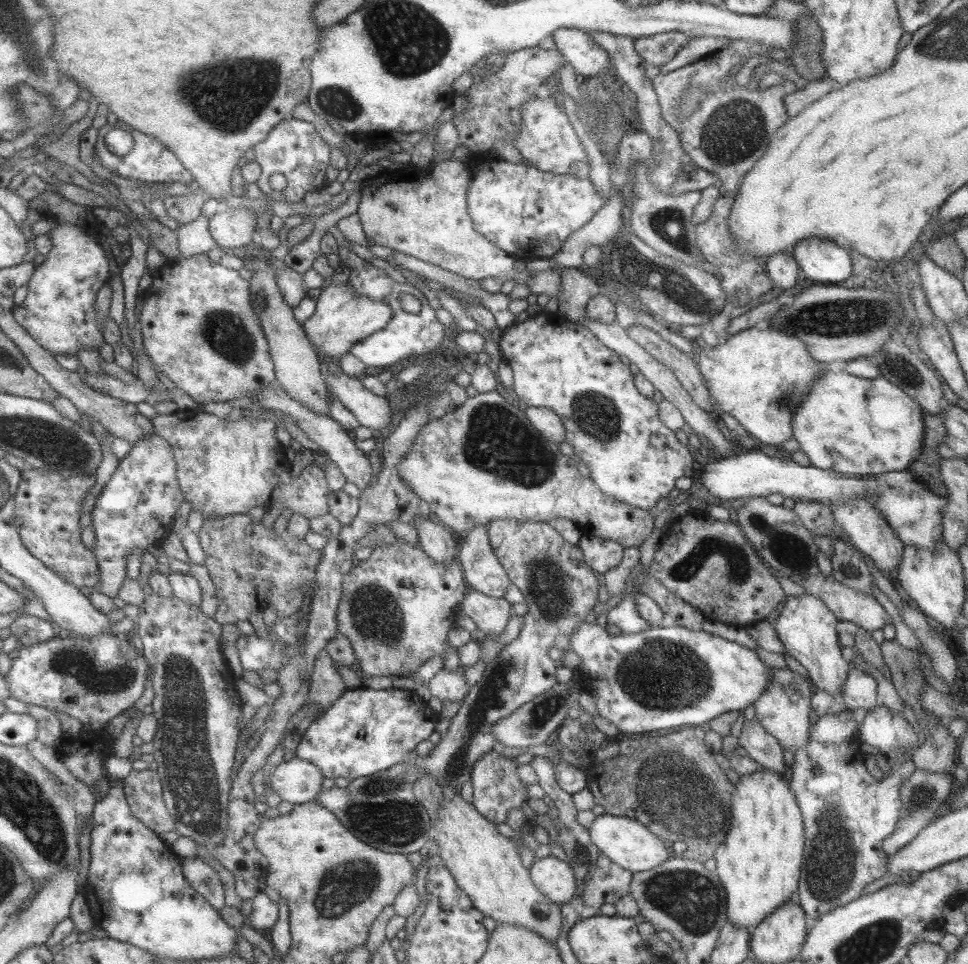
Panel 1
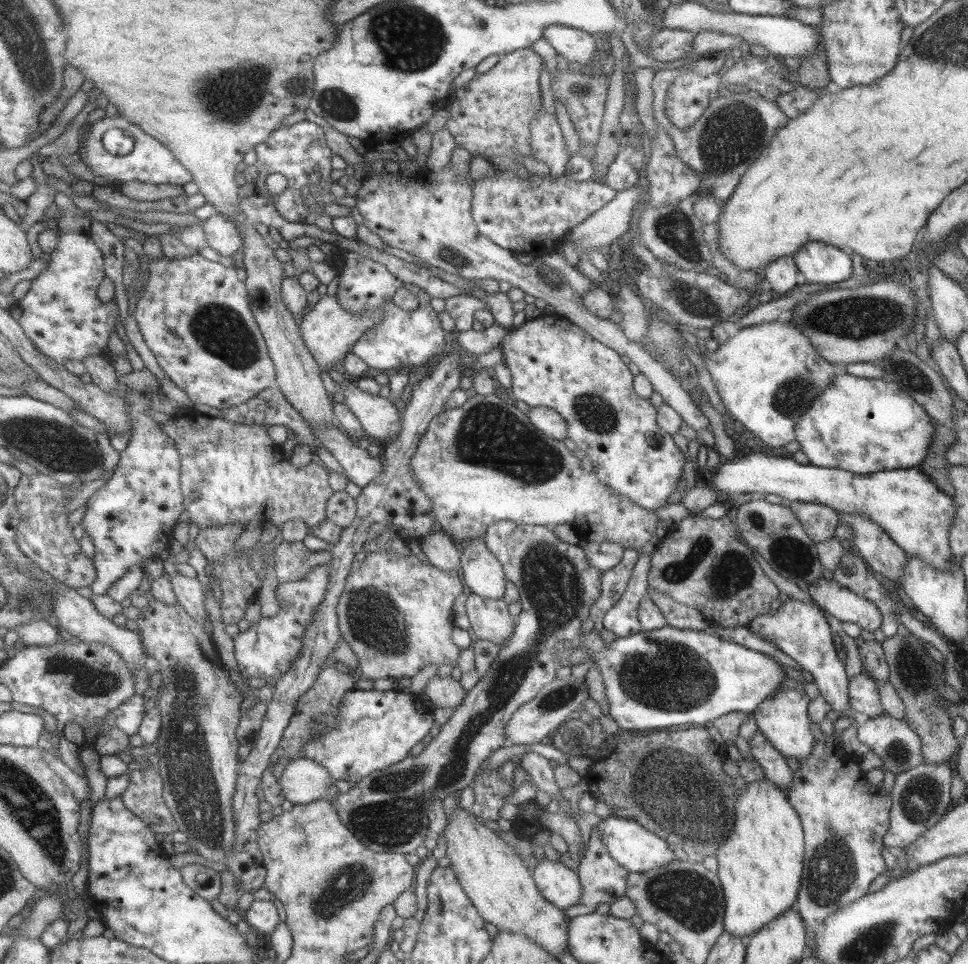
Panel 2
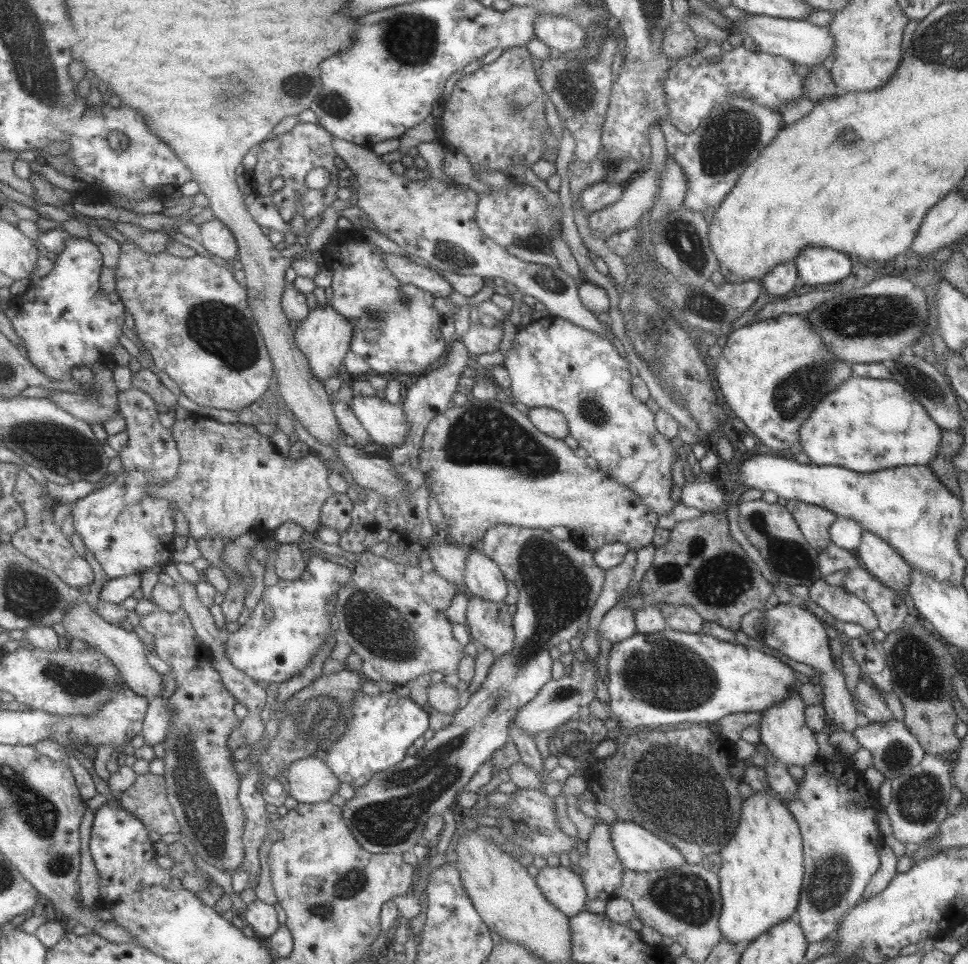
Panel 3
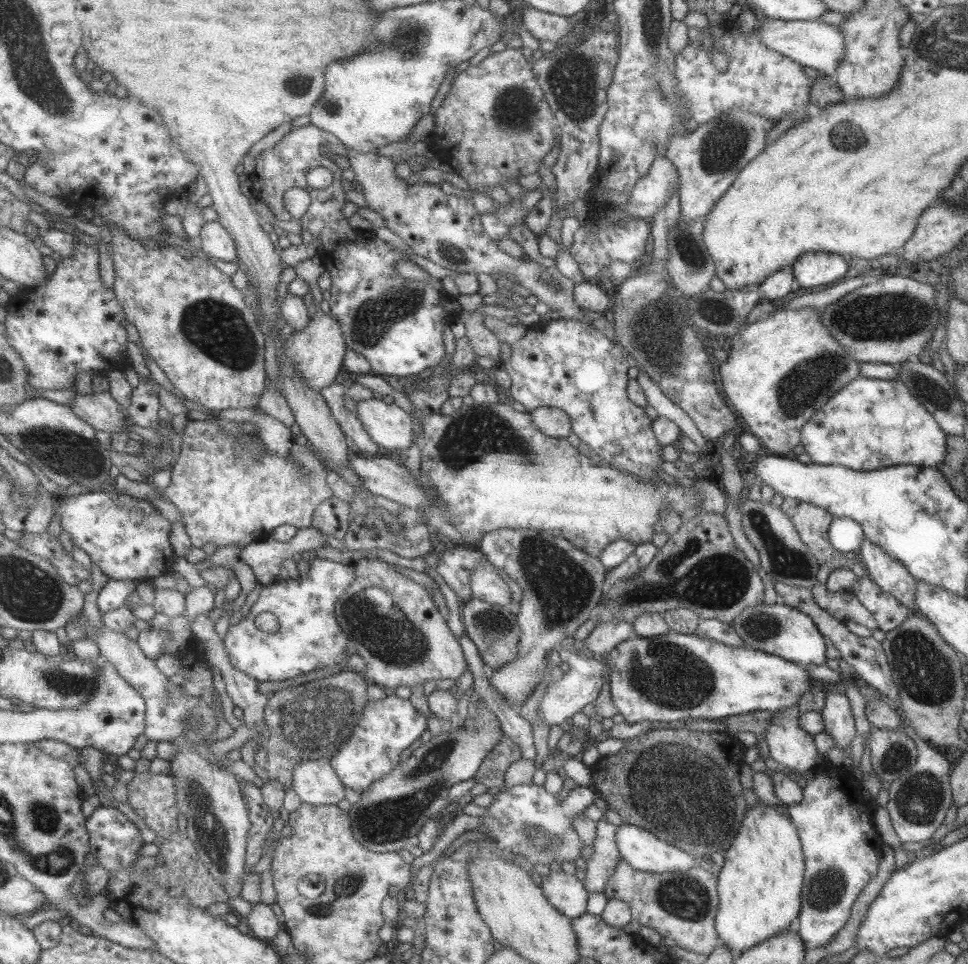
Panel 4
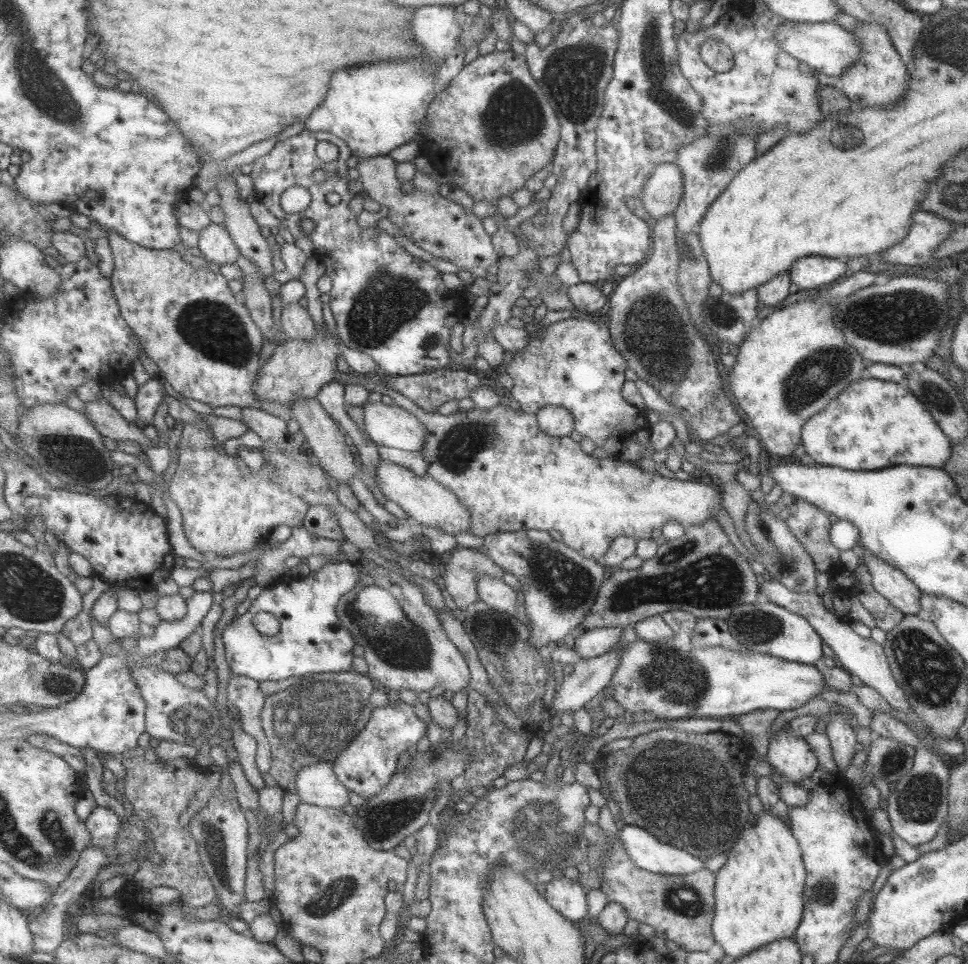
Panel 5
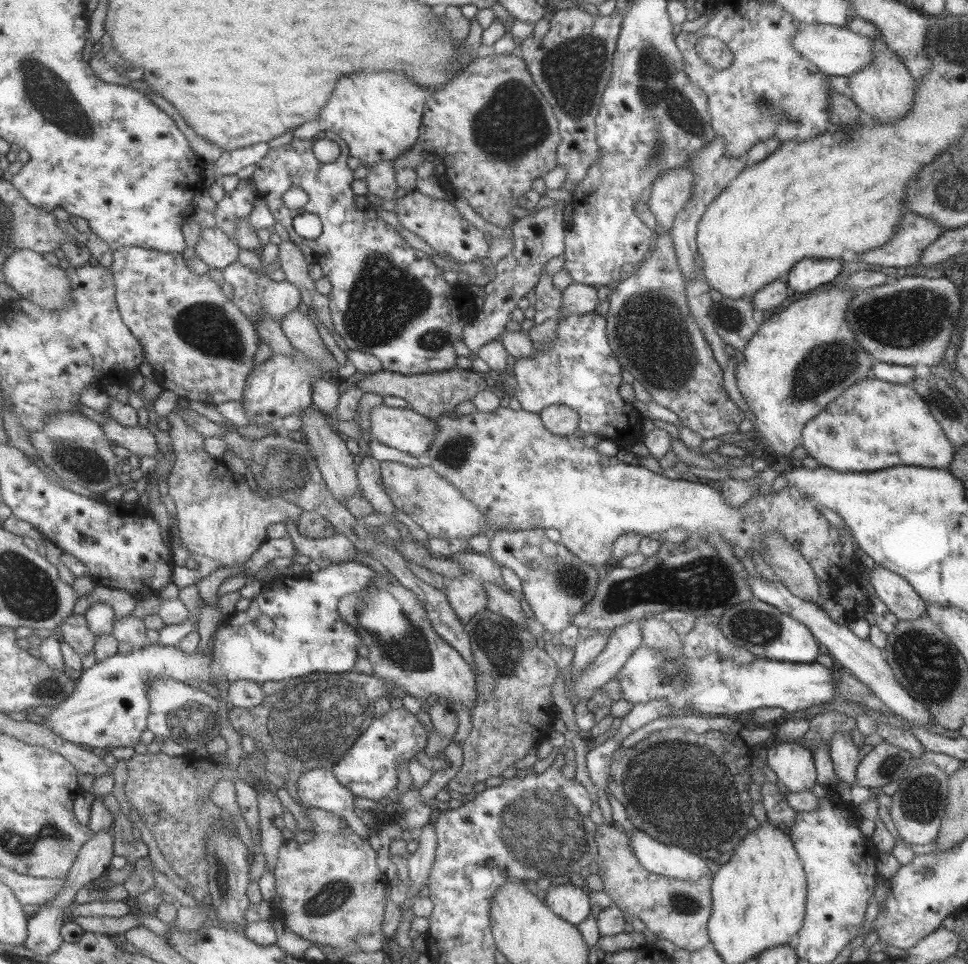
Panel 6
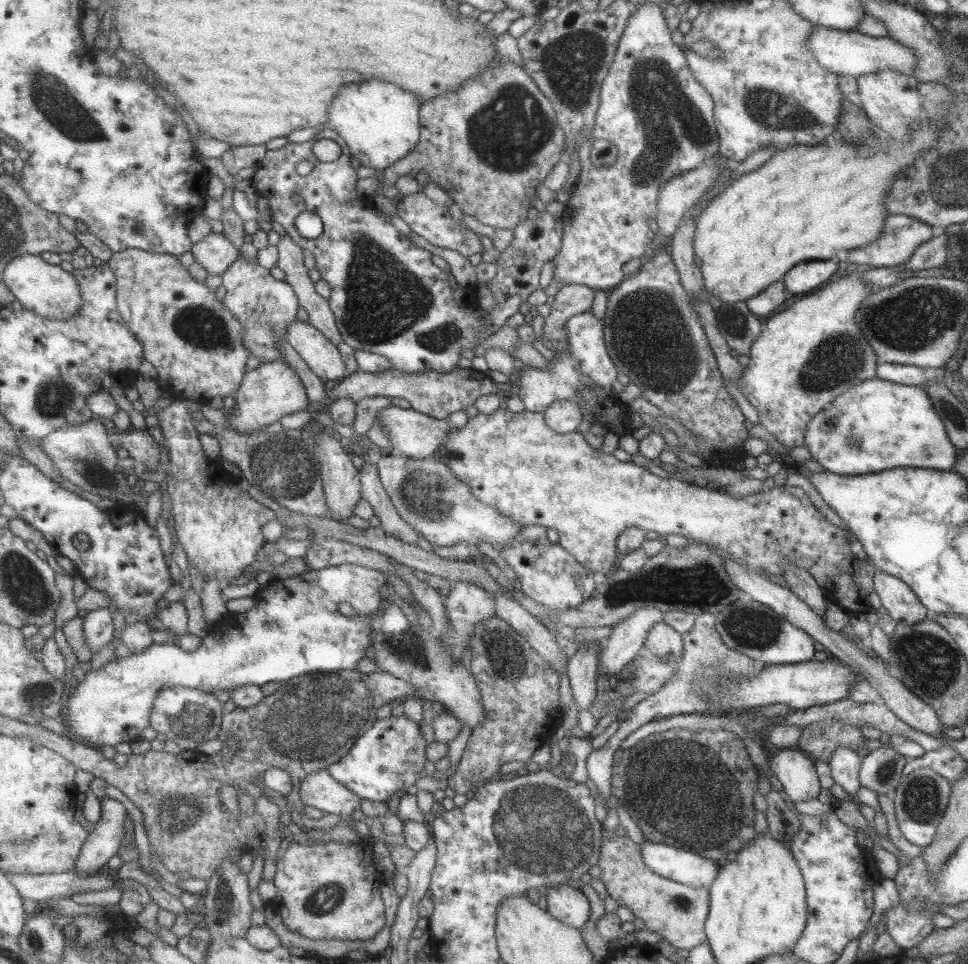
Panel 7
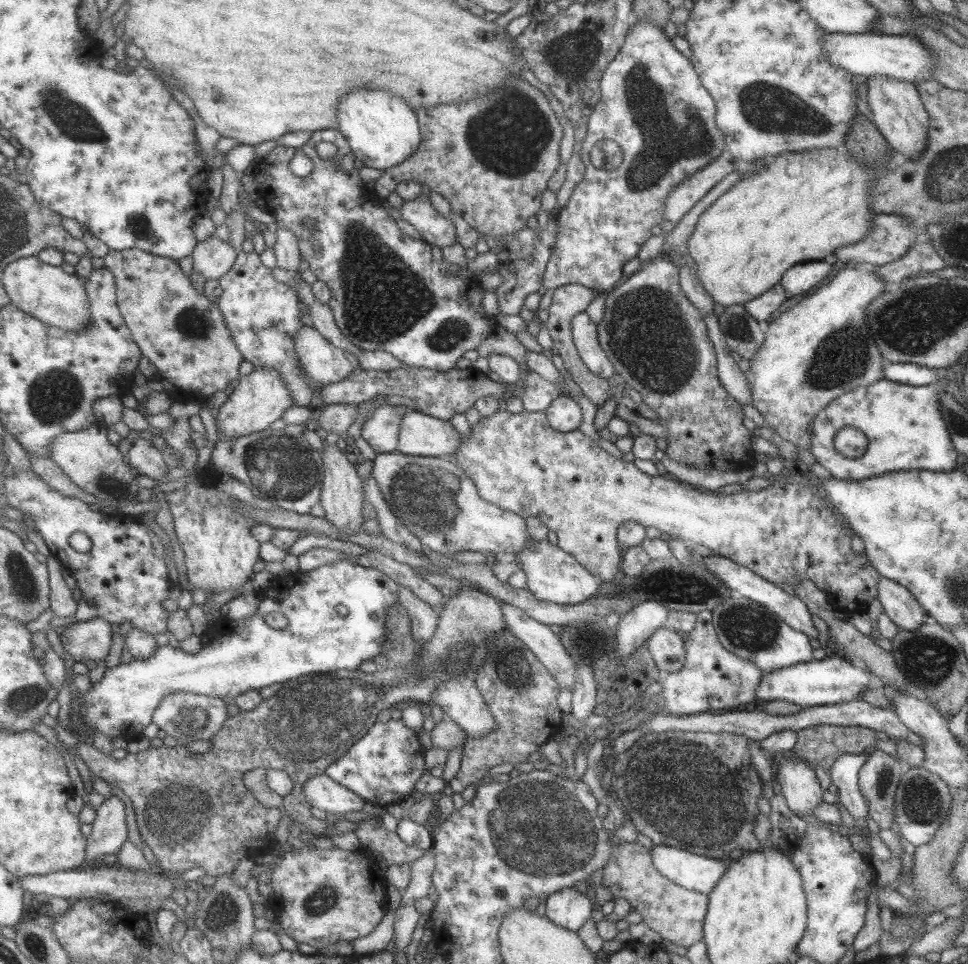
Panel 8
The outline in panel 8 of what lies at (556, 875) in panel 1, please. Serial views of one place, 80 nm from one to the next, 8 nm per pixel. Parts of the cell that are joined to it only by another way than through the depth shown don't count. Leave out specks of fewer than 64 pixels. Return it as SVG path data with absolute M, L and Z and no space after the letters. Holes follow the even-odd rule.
M581 887L562 888L546 896L544 917L555 926L576 932L590 918L592 903Z

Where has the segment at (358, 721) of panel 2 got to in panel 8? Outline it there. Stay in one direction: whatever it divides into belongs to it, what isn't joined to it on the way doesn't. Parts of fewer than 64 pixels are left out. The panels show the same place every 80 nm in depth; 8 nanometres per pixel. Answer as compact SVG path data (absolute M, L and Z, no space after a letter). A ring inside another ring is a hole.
M390 718L385 723L377 721L376 725L372 725L343 757L328 766L325 773L341 786L361 795L367 803L385 808L411 796L415 781L426 770L424 751L415 732L405 727L401 719Z

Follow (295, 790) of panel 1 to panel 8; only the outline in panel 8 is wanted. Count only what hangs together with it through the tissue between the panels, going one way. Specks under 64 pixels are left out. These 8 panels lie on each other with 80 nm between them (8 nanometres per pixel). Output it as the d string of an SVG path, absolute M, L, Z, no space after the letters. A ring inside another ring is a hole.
M326 773L314 776L305 787L306 797L313 807L339 818L347 813L361 811L366 803L361 795L341 786Z

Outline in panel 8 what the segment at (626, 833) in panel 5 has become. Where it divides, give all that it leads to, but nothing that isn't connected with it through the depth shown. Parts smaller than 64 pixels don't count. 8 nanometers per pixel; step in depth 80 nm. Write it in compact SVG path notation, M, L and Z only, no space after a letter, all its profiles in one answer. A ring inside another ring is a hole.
M653 845L650 855L661 876L687 890L706 895L720 881L728 866L727 860L697 856L669 846Z

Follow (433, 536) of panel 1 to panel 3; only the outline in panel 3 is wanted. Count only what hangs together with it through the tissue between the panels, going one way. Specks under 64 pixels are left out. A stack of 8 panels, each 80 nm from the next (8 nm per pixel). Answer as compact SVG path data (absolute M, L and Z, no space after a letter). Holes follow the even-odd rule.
M445 541L437 546L427 547L427 555L439 577L455 585L458 591L465 592L463 570L465 559L469 557L467 550L459 548L458 544Z

